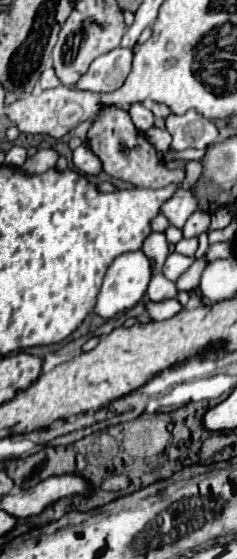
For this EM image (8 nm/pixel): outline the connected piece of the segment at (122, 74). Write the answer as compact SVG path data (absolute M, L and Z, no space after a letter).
M117 47L101 57L97 57L89 65L87 73L81 75L75 89L95 91L95 93L115 91L125 83L129 71L131 71L131 61L133 61L131 49L123 49L123 47Z

